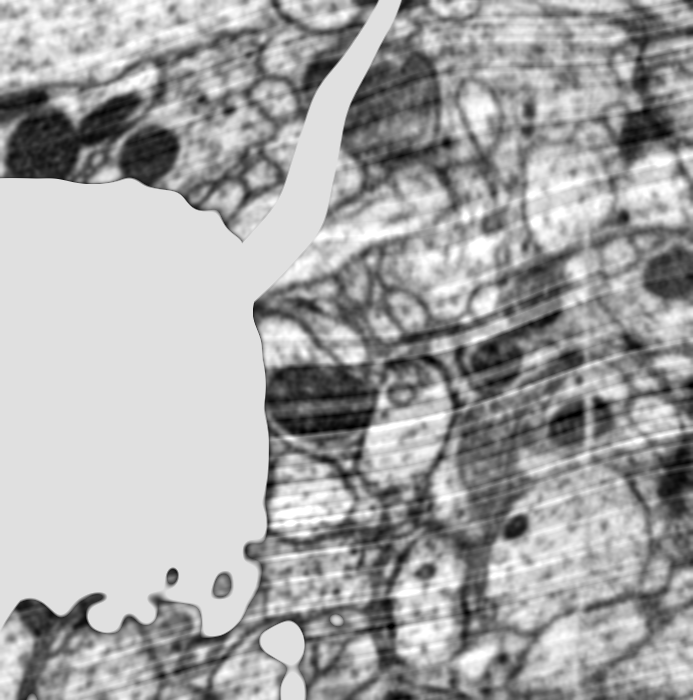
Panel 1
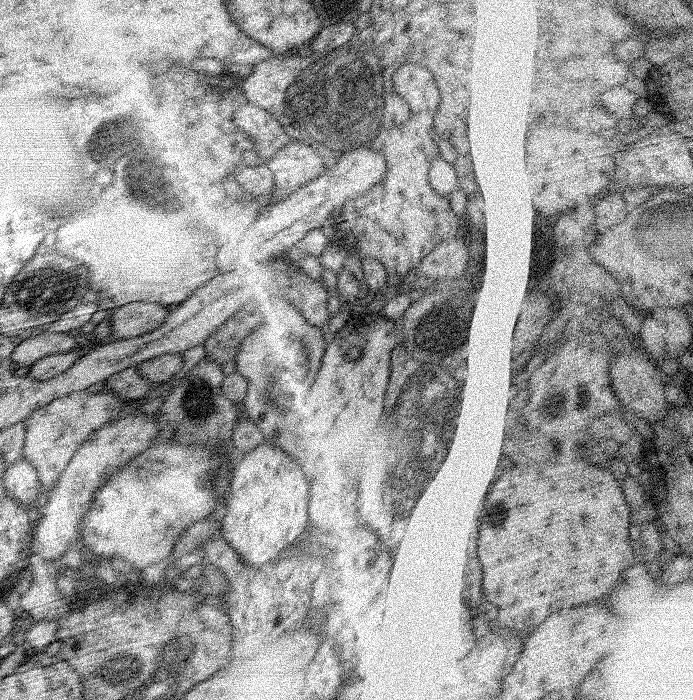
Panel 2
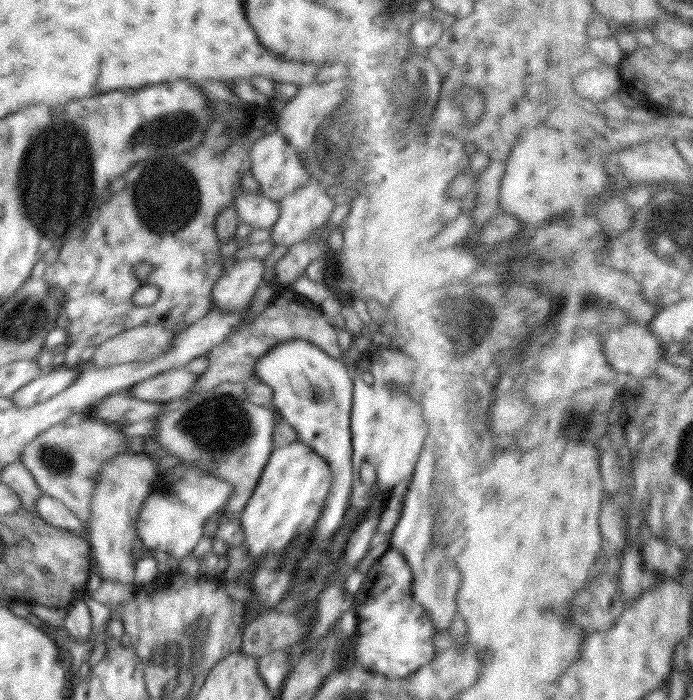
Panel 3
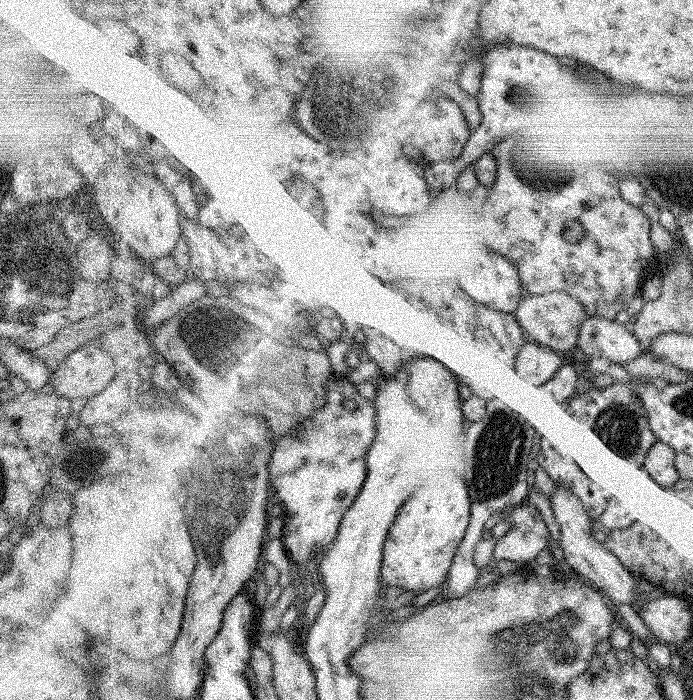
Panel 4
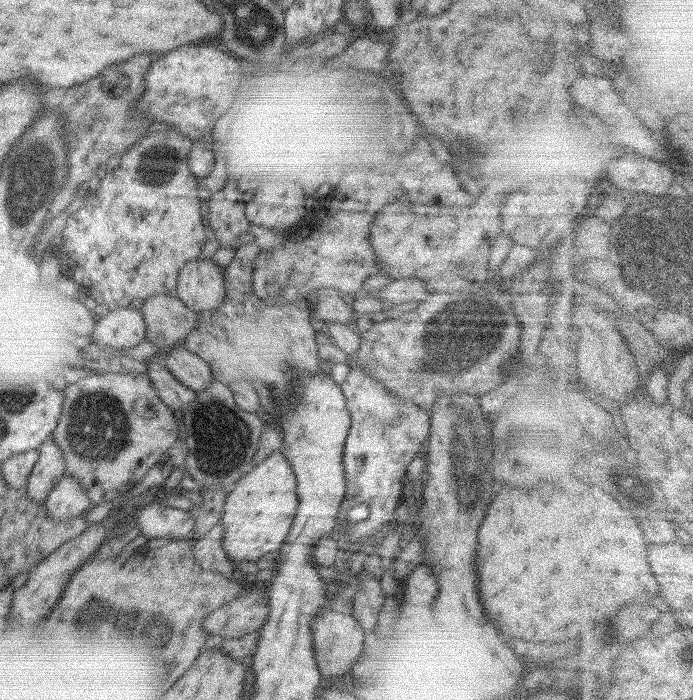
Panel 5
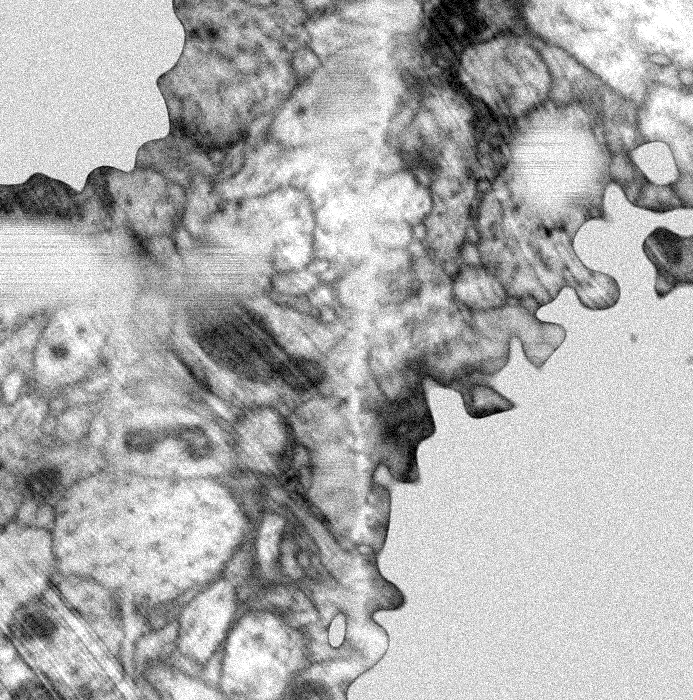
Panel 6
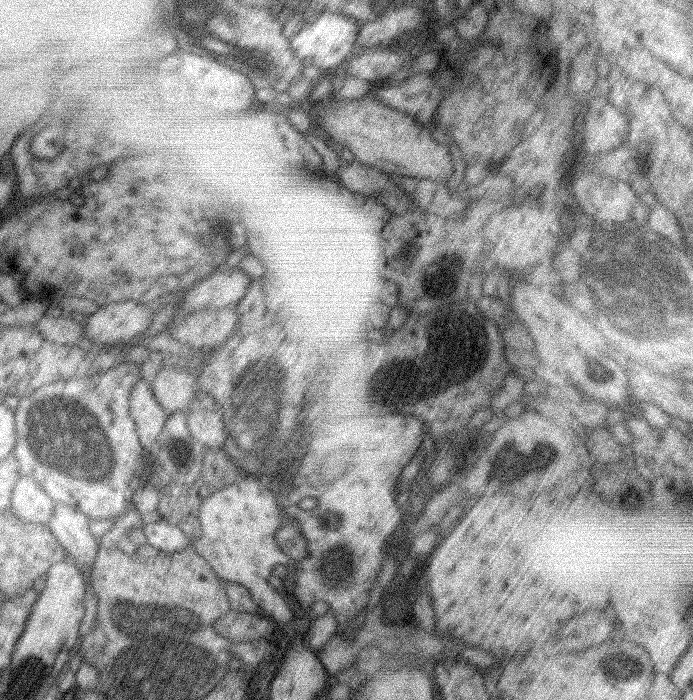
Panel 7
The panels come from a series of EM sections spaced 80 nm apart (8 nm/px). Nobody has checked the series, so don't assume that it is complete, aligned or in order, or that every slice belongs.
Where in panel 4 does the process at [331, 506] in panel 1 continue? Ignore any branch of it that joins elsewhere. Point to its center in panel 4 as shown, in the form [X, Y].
[429, 527]

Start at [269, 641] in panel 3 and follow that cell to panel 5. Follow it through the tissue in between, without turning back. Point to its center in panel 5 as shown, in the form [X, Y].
[245, 615]

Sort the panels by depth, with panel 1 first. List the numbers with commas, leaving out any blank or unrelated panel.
1, 2, 3, 4, 5, 6, 7

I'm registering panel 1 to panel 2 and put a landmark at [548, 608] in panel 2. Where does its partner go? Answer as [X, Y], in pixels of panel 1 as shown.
[557, 612]

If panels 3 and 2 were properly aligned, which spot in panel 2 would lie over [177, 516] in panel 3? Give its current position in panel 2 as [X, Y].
[142, 517]

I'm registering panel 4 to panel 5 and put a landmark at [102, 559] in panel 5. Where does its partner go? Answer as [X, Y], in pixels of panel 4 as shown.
[572, 573]

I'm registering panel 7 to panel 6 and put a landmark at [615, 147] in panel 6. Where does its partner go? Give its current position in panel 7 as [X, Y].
[59, 122]

